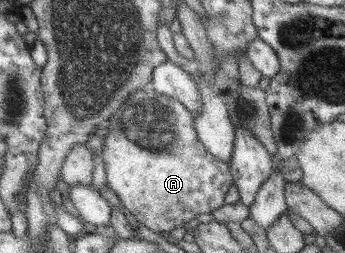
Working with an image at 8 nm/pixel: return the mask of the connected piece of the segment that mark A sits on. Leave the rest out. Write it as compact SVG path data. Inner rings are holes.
M149 86L132 92L126 98L124 104L110 116L108 133L102 138L103 146L101 158L103 159L103 167L105 169L105 181L111 187L111 190L118 196L122 207L124 207L128 213L131 213L138 223L142 223L142 225L150 229L150 231L168 233L175 227L184 227L190 219L199 213L210 213L212 209L216 209L224 203L224 193L226 193L226 190L231 185L231 177L227 163L212 157L212 155L204 149L204 146L196 137L192 122L192 113L187 111L182 103L179 103L176 99L171 99L171 97L162 95L161 93L156 93Z

